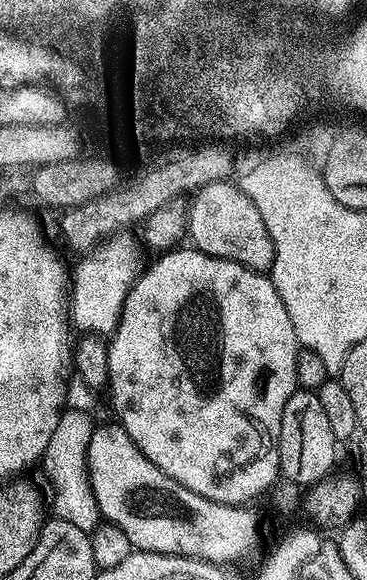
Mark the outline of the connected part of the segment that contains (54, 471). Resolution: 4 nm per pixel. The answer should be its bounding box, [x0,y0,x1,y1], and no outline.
[40,409,100,532]

